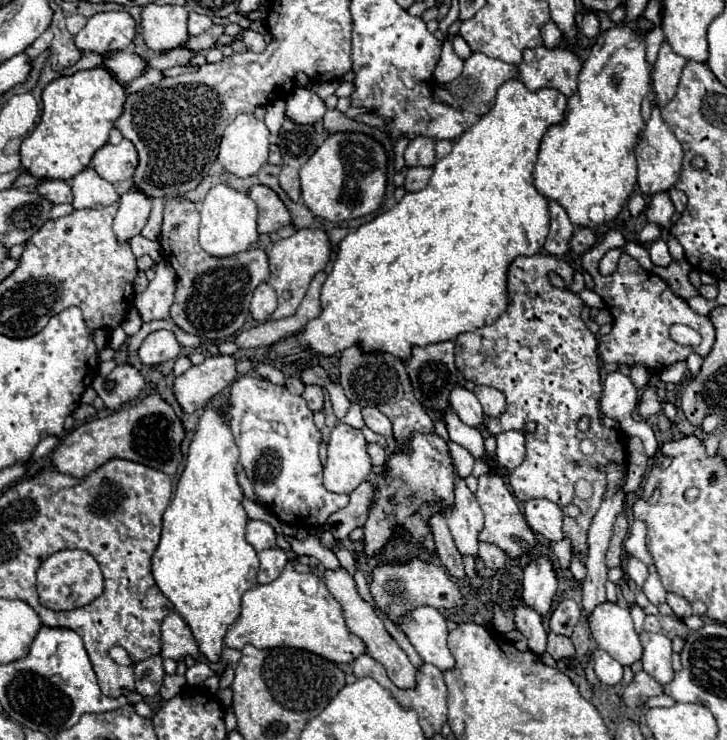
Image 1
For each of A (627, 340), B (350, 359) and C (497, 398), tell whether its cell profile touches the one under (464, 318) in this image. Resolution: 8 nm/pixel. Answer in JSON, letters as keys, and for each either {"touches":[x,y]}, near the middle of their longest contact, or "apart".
{"A":"apart","B":{"touches":[372,351]},"C":"apart"}

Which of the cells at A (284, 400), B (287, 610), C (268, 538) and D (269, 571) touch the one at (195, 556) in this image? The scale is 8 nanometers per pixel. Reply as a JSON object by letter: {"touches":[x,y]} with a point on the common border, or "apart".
{"A":{"touches":[233,439]},"B":{"touches":[239,614]},"C":{"touches":[245,538]},"D":{"touches":[258,567]}}

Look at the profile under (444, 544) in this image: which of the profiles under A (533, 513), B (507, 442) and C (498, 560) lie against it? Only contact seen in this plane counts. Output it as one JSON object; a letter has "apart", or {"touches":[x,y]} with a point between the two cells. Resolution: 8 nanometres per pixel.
{"A":"apart","B":"apart","C":"apart"}

